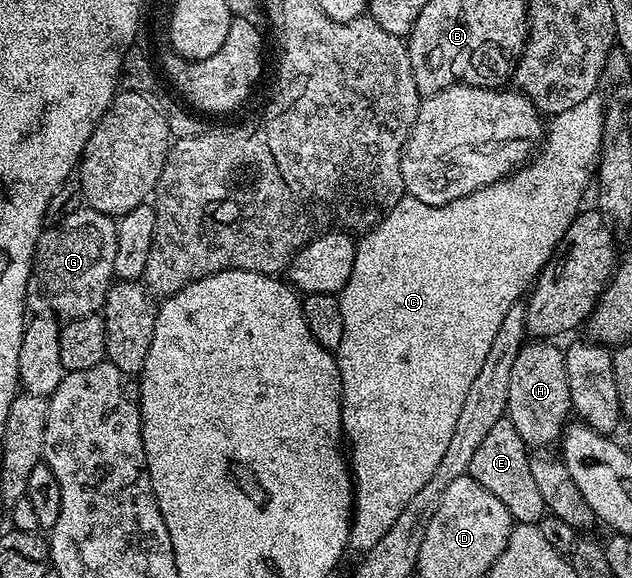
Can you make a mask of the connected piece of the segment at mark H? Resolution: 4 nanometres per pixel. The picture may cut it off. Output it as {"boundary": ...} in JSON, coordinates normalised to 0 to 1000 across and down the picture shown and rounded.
{"boundary":[[[861,585],[831,592],[820,619],[813,619],[813,640],[807,640],[801,720],[813,730],[813,744],[826,751],[826,765],[842,779],[867,779],[878,761],[881,766],[891,756],[896,735],[907,718],[902,668],[896,661],[892,609],[880,595],[884,593]]]}

